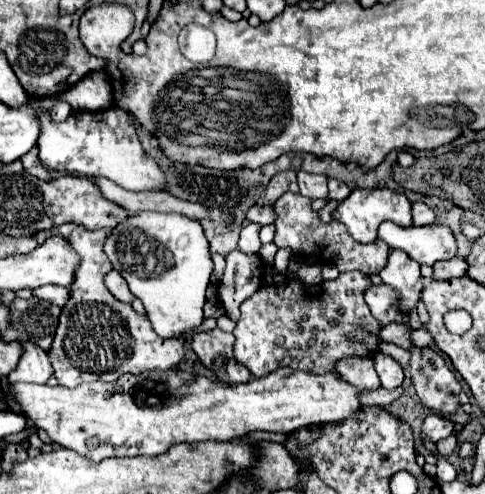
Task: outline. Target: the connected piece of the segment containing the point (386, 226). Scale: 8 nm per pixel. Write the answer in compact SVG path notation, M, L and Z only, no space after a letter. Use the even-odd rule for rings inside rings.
M382 222L378 238L384 240L390 250L404 250L418 264L432 266L434 262L454 258L456 254L452 230L442 224L402 228L394 222Z

